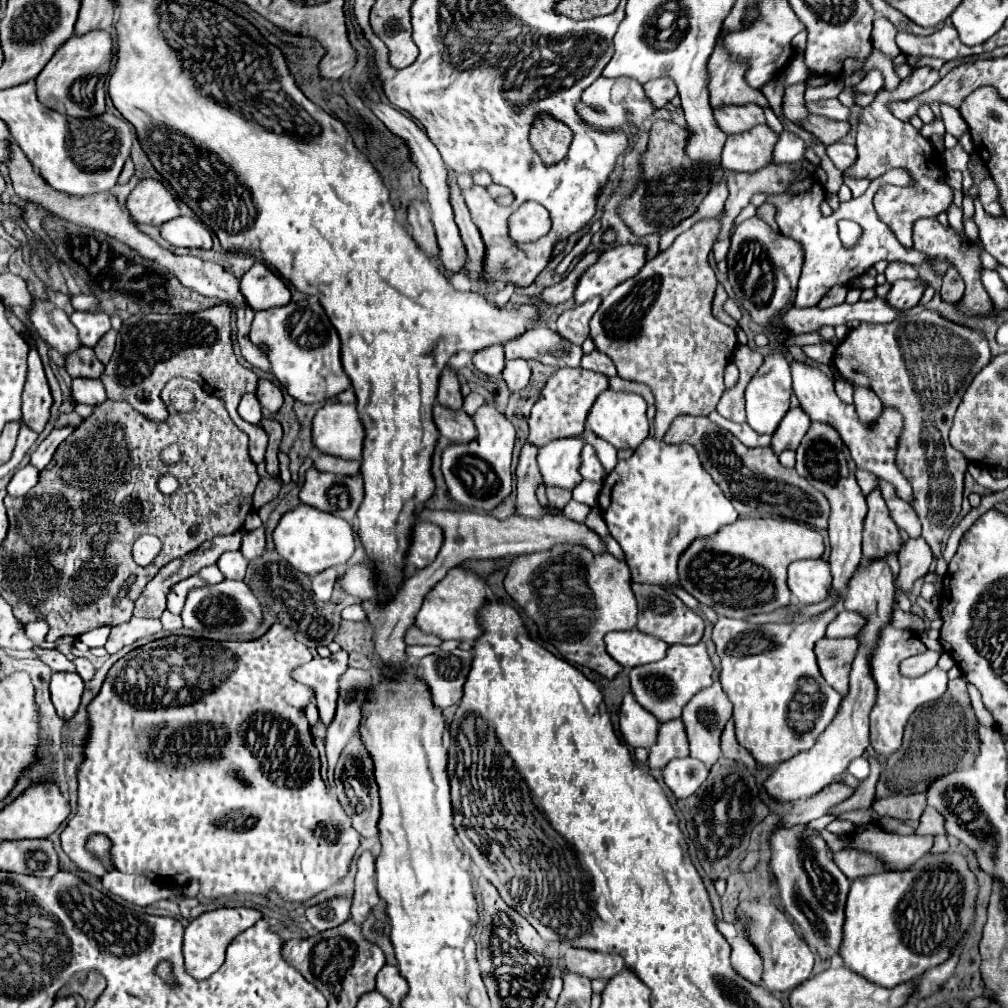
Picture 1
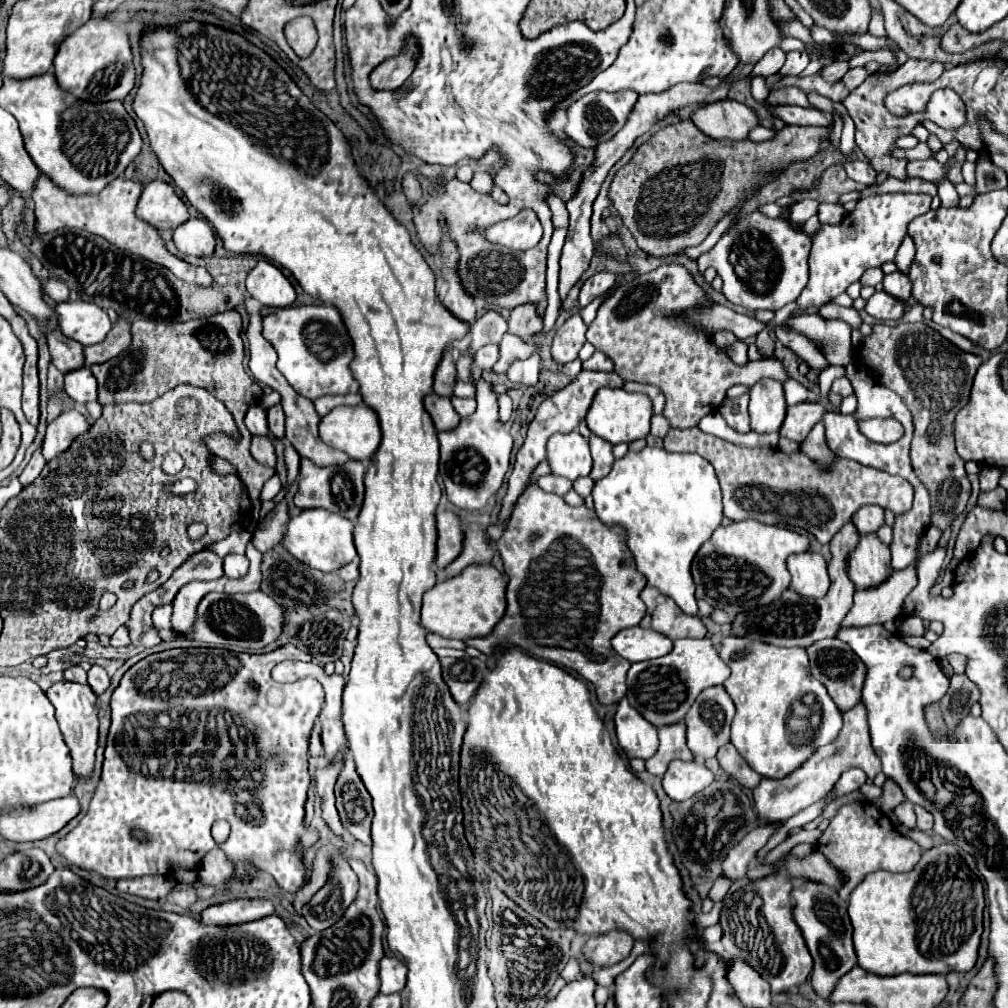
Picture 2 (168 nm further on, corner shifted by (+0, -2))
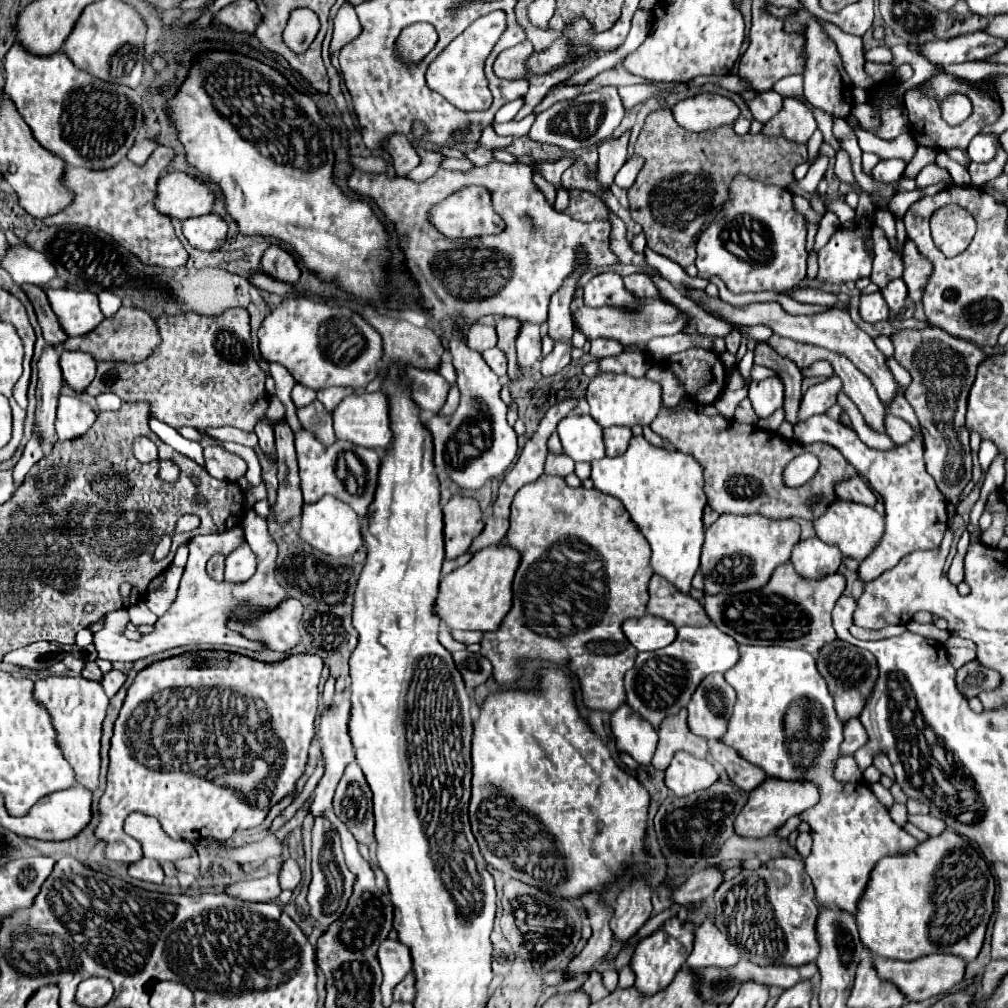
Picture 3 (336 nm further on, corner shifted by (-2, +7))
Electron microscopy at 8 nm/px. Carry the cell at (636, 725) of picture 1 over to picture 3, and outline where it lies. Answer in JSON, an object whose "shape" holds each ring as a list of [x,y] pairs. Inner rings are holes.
{"shape":[[[628,703],[620,705],[610,717],[612,733],[616,739],[616,747],[622,753],[630,753],[640,765],[648,765],[652,761],[656,749],[656,729]]]}

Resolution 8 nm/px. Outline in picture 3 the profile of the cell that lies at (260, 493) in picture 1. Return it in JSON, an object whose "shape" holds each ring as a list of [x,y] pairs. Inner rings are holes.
{"shape":[[[244,307],[228,309],[220,315],[206,317],[198,313],[182,313],[170,317],[158,317],[158,335],[160,345],[140,363],[124,363],[124,361],[100,361],[96,379],[86,389],[88,395],[96,397],[100,393],[116,393],[122,401],[148,401],[152,405],[152,415],[162,423],[180,429],[192,427],[206,431],[210,427],[238,427],[244,431],[252,431],[256,421],[264,417],[268,407],[264,379],[266,373],[258,367],[252,337],[250,337],[250,317]]]}

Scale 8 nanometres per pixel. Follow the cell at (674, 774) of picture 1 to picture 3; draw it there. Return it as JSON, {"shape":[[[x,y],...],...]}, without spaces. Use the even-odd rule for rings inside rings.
{"shape":[[[678,751],[666,769],[666,787],[678,797],[708,789],[716,779],[718,773],[710,761],[696,759],[684,751]]]}

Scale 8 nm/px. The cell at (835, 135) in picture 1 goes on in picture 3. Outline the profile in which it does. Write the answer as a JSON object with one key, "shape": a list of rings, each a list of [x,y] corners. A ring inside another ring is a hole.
{"shape":[[[662,107],[648,115],[646,125],[642,133],[638,135],[638,141],[634,145],[634,155],[640,155],[644,159],[644,167],[640,169],[634,185],[628,189],[628,201],[630,201],[630,213],[632,219],[642,225],[642,231],[646,235],[646,245],[676,261],[684,269],[696,259],[696,239],[708,227],[714,217],[722,211],[722,205],[726,205],[730,195],[730,183],[736,175],[746,175],[752,181],[760,181],[764,185],[784,187],[794,181],[794,169],[802,165],[808,159],[808,149],[804,143],[788,141],[782,135],[736,135],[734,129],[714,129],[714,131],[702,131],[702,133],[690,133],[682,129],[672,111],[668,107]]]}

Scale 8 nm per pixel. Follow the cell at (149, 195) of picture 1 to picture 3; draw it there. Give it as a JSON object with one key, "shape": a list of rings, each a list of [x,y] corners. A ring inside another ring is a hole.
{"shape":[[[166,173],[158,179],[154,207],[166,217],[180,221],[206,215],[212,209],[214,195],[200,181],[186,173]]]}

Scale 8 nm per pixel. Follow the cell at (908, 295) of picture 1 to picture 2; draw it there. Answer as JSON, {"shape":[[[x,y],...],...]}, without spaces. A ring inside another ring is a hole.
{"shape":[[[876,292],[866,302],[864,310],[878,320],[898,320],[904,314],[904,304],[892,296],[888,296],[886,292]]]}

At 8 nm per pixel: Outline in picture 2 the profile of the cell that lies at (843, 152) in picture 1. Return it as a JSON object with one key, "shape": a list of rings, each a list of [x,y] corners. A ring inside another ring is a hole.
{"shape":[[[844,162],[844,170],[846,170],[846,174],[854,180],[854,182],[860,182],[860,184],[864,184],[864,186],[872,186],[872,184],[876,184],[876,176],[878,176],[878,172],[870,166],[870,164],[866,164],[866,162]]]}

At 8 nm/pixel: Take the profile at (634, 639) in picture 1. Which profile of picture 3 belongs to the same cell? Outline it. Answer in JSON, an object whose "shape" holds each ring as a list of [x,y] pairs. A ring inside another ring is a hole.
{"shape":[[[654,615],[626,619],[622,631],[638,651],[656,651],[676,639],[676,627],[670,625],[666,619]]]}

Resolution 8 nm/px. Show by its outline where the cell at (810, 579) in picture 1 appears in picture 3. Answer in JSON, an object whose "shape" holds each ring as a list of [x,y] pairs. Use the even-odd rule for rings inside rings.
{"shape":[[[818,537],[804,539],[792,549],[792,565],[804,579],[824,579],[838,571],[842,555],[834,545],[826,545]]]}

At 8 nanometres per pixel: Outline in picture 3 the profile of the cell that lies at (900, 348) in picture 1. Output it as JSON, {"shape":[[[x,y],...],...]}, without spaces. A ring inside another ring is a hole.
{"shape":[[[938,327],[902,329],[890,335],[890,339],[894,343],[894,359],[912,375],[912,383],[906,389],[906,399],[914,407],[922,427],[926,471],[934,477],[944,497],[956,505],[962,489],[972,479],[972,457],[964,415],[976,367],[986,355],[978,345],[956,339]],[[948,449],[950,461],[946,465]]]}

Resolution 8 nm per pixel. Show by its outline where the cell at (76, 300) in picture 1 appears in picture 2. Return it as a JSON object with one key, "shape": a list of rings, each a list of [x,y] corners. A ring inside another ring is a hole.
{"shape":[[[48,278],[48,280],[42,280],[42,286],[44,286],[44,294],[48,294],[54,302],[66,302],[68,300],[70,290],[64,282]]]}

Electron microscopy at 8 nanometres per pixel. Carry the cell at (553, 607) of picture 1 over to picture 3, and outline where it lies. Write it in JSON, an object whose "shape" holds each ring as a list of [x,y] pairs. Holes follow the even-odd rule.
{"shape":[[[540,475],[534,483],[524,485],[516,497],[512,501],[512,517],[510,517],[510,529],[508,529],[508,545],[518,549],[522,555],[520,567],[514,575],[514,583],[512,583],[512,591],[514,591],[514,601],[512,601],[512,609],[510,613],[504,617],[502,625],[496,631],[486,631],[480,645],[480,653],[484,657],[490,659],[490,663],[494,665],[494,679],[500,685],[508,685],[512,681],[516,681],[520,677],[520,671],[516,669],[516,659],[546,659],[558,665],[566,665],[574,675],[578,675],[580,683],[582,683],[582,695],[584,695],[584,703],[592,709],[602,709],[602,711],[614,711],[618,709],[618,705],[622,705],[622,701],[626,701],[626,693],[624,693],[624,673],[634,665],[638,651],[626,641],[624,633],[622,633],[622,621],[628,617],[642,617],[646,613],[646,603],[648,603],[648,583],[652,577],[652,569],[648,565],[650,559],[650,545],[644,539],[644,535],[640,533],[638,525],[630,519],[630,515],[626,513],[626,509],[622,509],[622,503],[616,501],[616,497],[598,493],[598,489],[572,489],[566,485],[566,481],[562,477],[550,477],[550,475]],[[534,565],[542,565],[542,575],[538,573],[538,569],[534,569]]]}

